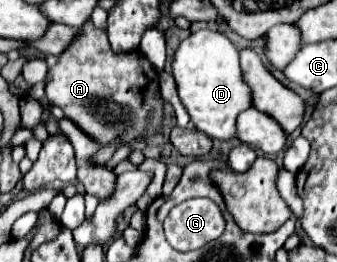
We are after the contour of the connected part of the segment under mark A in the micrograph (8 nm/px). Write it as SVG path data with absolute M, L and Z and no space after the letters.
M87 21L81 29L81 37L69 45L61 57L49 57L47 75L47 99L63 109L67 119L81 125L81 129L93 133L103 145L121 135L125 143L141 139L141 131L147 121L147 113L153 109L153 119L147 123L147 135L161 123L163 101L159 97L159 77L143 53L113 53L109 49L107 33L95 29Z

